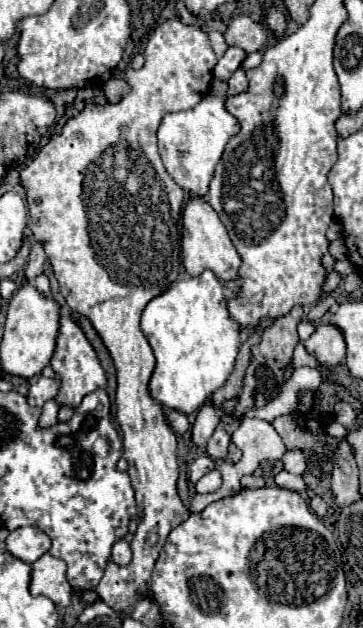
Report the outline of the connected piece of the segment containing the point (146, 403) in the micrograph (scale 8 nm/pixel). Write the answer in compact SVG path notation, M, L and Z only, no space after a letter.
M172 17L158 25L144 51L144 67L140 71L128 69L124 73L130 93L114 107L86 105L78 117L72 117L64 125L60 135L48 139L34 161L20 173L32 219L30 241L44 241L44 251L60 283L62 297L74 311L92 321L116 365L116 419L120 423L124 441L122 457L128 461L128 475L136 491L138 531L130 543L134 553L130 565L118 567L110 561L96 587L96 593L106 605L118 611L132 611L138 603L138 591L150 595L150 573L158 553L162 551L170 531L190 517L190 511L184 507L176 491L176 435L166 421L162 407L148 391L154 371L154 355L140 329L140 315L148 301L164 293L180 275L178 219L184 203L184 189L168 175L158 157L156 129L164 115L194 107L210 91L212 67L218 59L210 47L208 33L202 27L204 23L206 21L200 21L200 25L186 25L178 17Z

